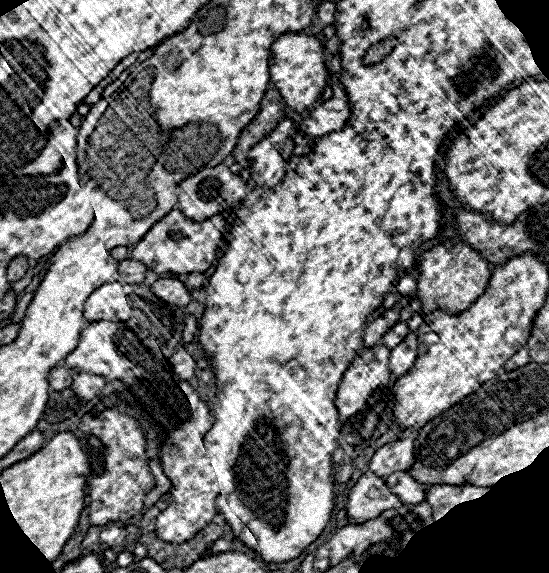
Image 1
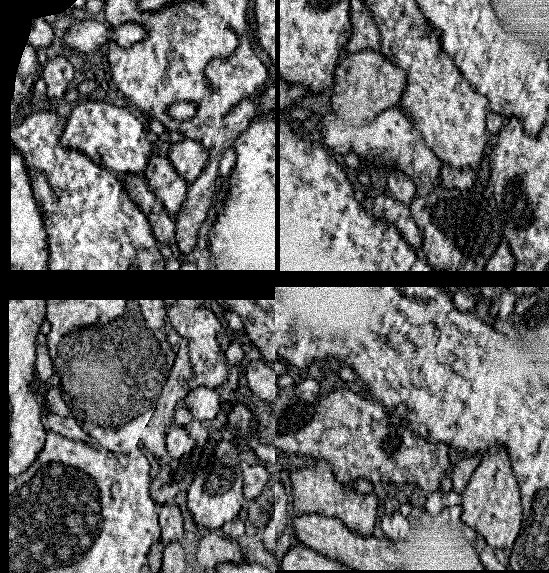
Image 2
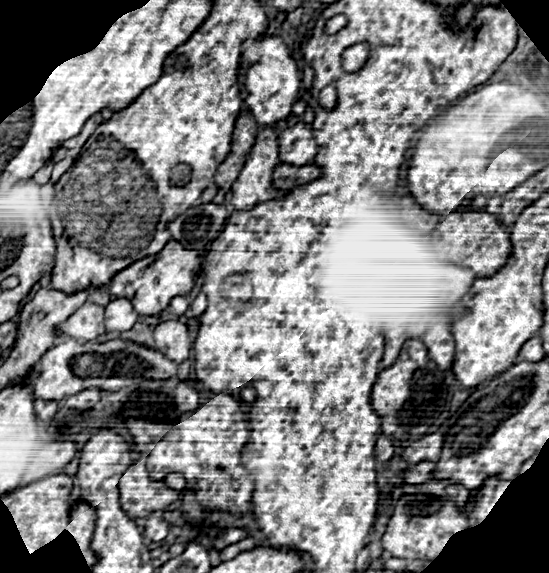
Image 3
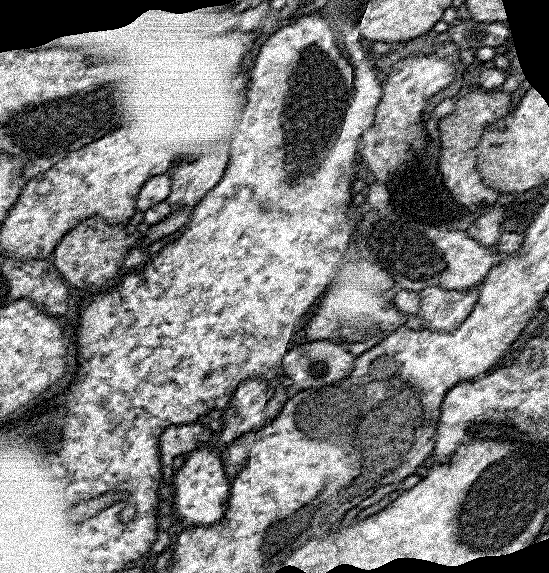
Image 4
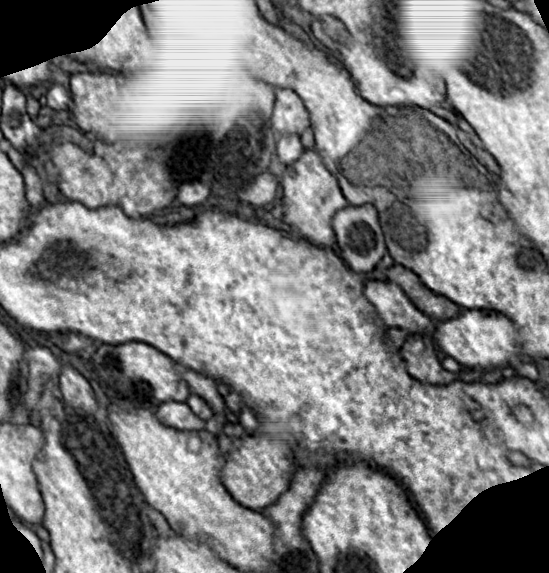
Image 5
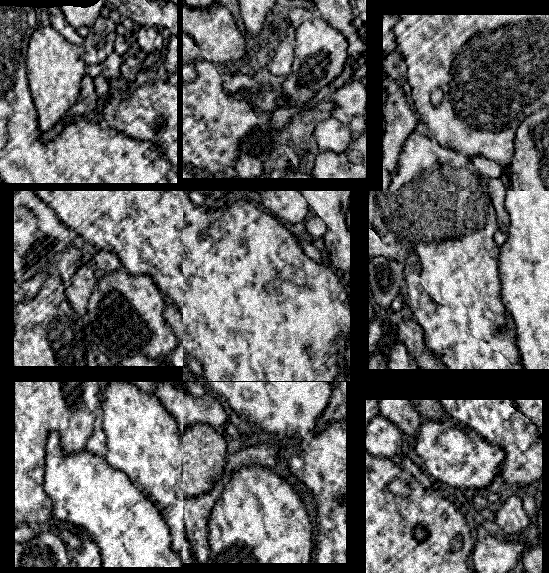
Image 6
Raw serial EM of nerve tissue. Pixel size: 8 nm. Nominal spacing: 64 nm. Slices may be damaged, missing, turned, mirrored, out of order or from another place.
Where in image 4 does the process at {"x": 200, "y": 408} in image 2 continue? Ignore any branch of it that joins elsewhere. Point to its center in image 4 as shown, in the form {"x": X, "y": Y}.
{"x": 408, "y": 302}

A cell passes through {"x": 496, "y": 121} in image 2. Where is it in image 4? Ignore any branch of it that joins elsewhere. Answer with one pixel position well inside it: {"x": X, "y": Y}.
{"x": 31, "y": 169}

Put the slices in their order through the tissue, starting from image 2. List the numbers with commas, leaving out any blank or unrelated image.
2, 6, 3, 5, 1, 4

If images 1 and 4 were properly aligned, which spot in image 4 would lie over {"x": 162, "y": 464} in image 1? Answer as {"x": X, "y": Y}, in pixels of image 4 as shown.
{"x": 428, "y": 139}

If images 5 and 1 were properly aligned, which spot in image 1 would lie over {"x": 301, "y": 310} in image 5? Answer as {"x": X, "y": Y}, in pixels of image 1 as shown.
{"x": 287, "y": 243}

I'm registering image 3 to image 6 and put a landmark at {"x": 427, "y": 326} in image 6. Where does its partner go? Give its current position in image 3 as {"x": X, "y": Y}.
{"x": 213, "y": 164}

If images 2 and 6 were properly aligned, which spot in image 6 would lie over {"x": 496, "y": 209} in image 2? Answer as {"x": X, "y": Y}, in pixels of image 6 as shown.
{"x": 89, "y": 341}

